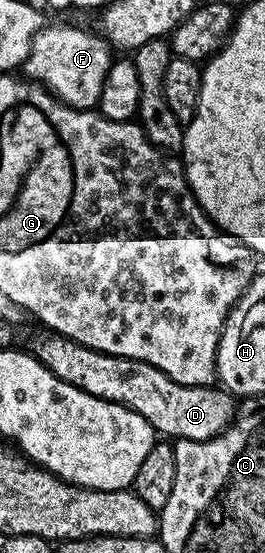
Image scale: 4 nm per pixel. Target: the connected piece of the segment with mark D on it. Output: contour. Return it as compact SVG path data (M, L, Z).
M47 334L33 347L37 357L54 376L101 398L141 414L145 422L163 438L175 440L208 440L221 434L237 415L237 400L230 392L219 386L194 388L173 382L157 366L124 356L114 356L93 350L67 336Z

